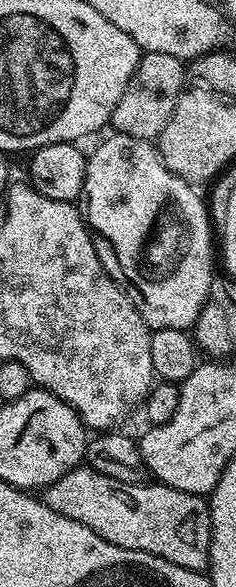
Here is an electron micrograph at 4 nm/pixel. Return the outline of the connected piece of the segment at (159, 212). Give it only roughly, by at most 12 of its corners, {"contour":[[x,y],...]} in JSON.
{"contour":[[157,145],[88,156],[94,250],[149,329],[209,303],[212,231]]}

